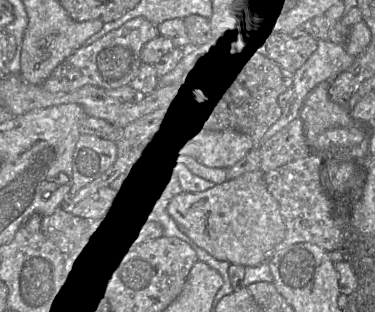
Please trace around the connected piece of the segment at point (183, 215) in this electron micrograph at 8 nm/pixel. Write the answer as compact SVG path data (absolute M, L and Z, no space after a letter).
M261 170L247 172L203 192L181 192L173 196L167 213L197 246L219 261L256 267L285 237L279 204L267 190Z

